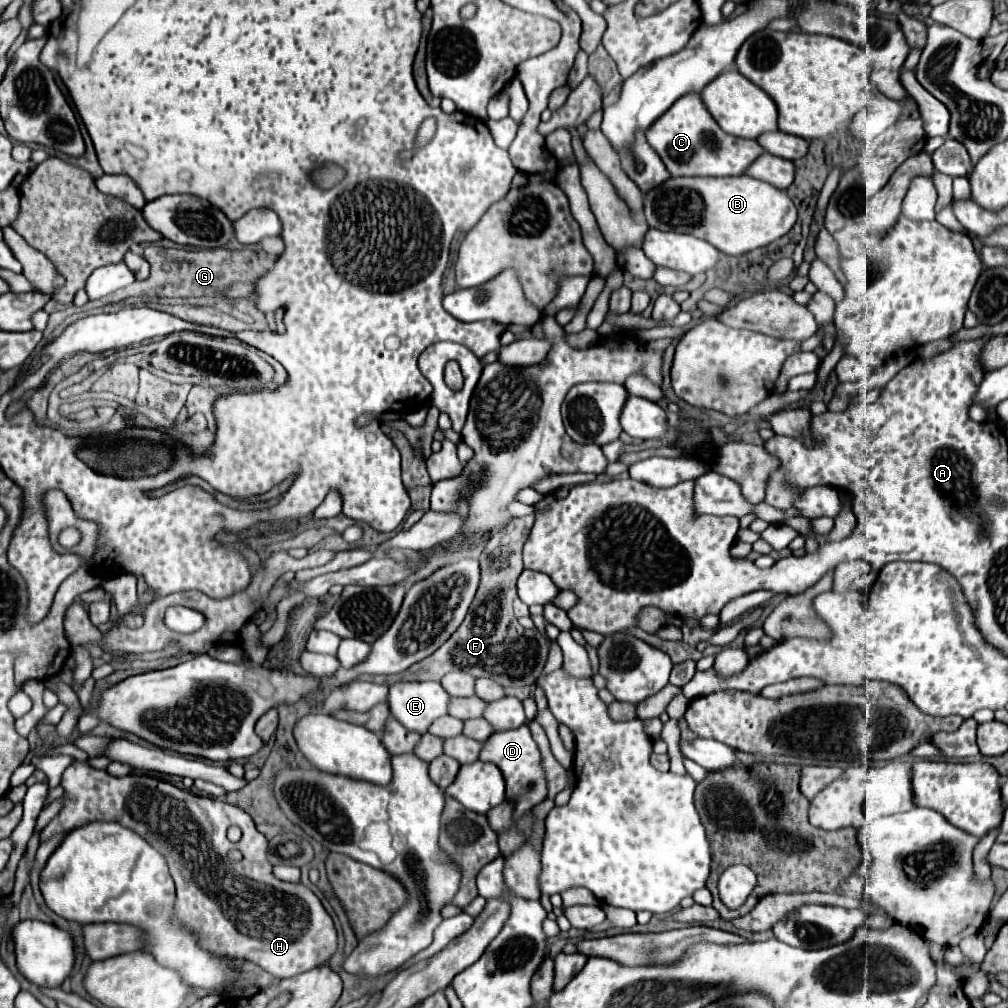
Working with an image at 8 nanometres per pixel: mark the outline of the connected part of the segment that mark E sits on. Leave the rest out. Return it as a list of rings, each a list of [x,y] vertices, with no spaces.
[[[426,681],[426,683],[394,683],[388,693],[388,705],[392,715],[410,731],[416,733],[428,733],[428,727],[438,719],[448,715],[448,703],[450,695],[444,691],[444,687],[436,681]]]

